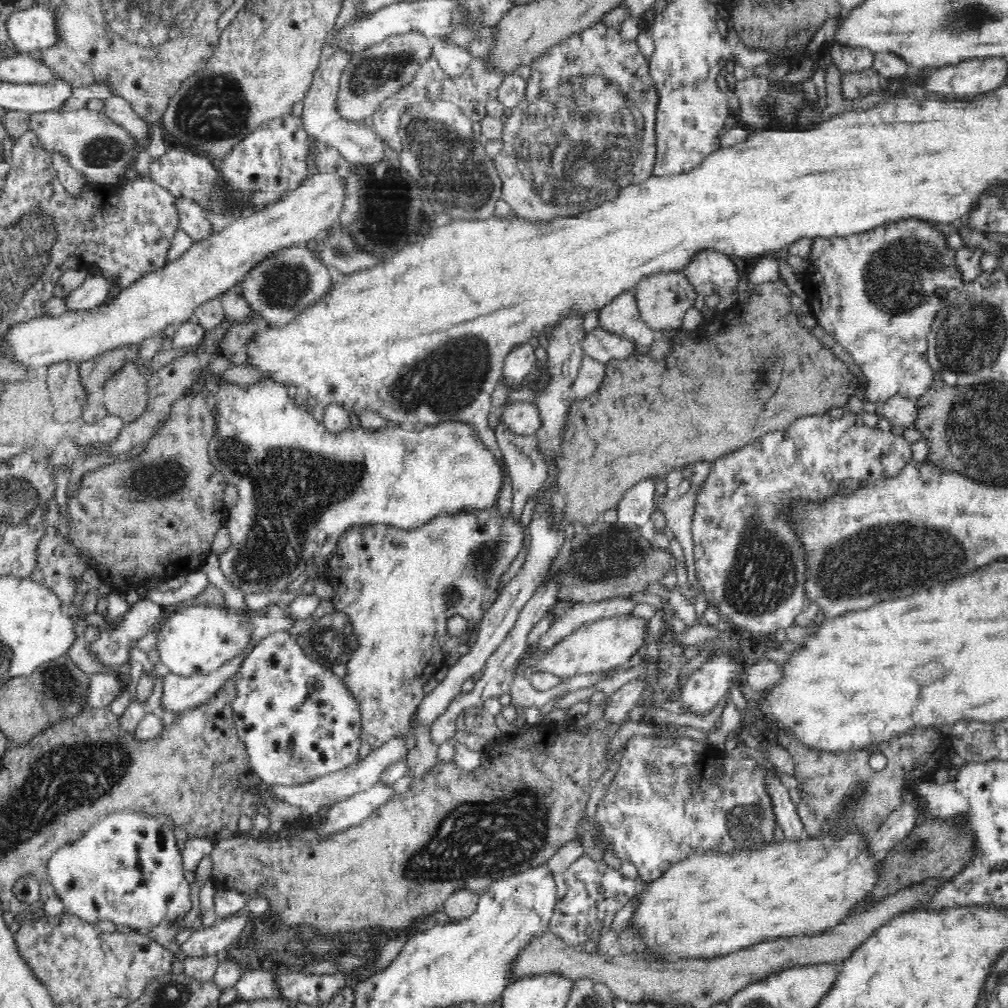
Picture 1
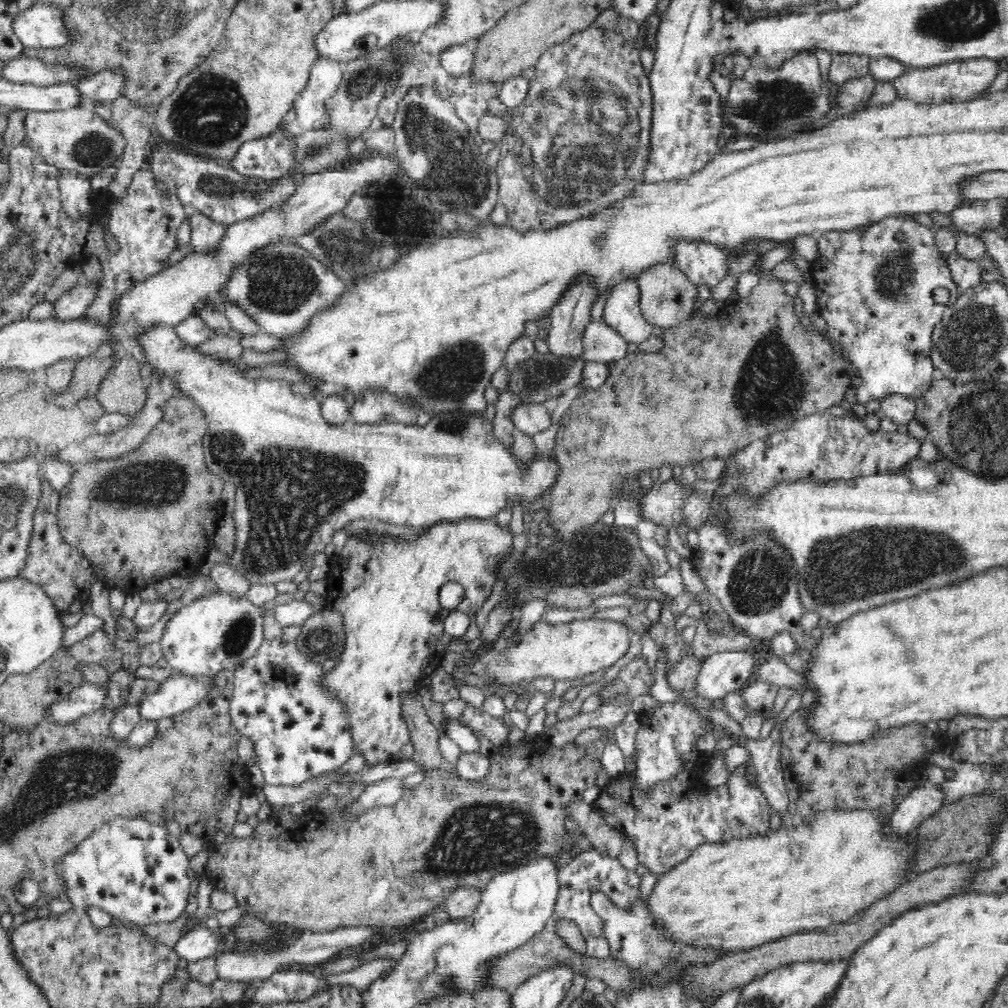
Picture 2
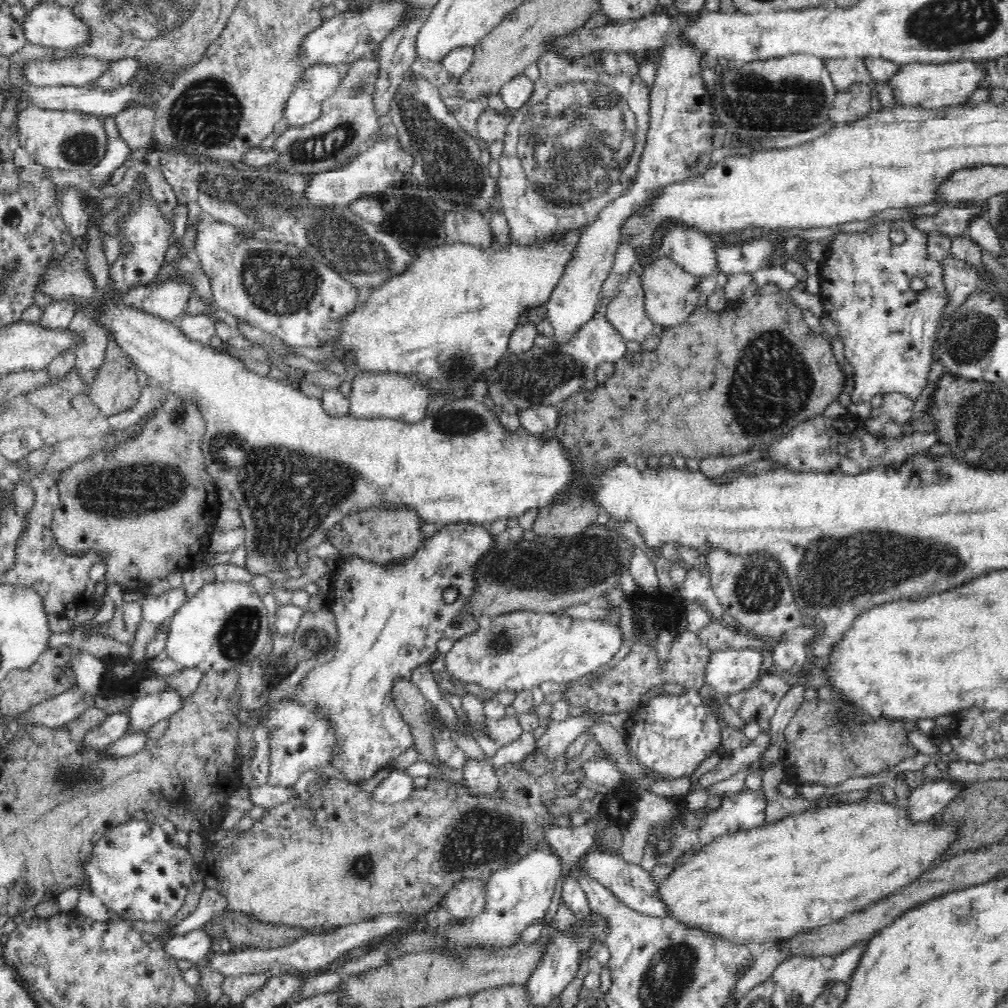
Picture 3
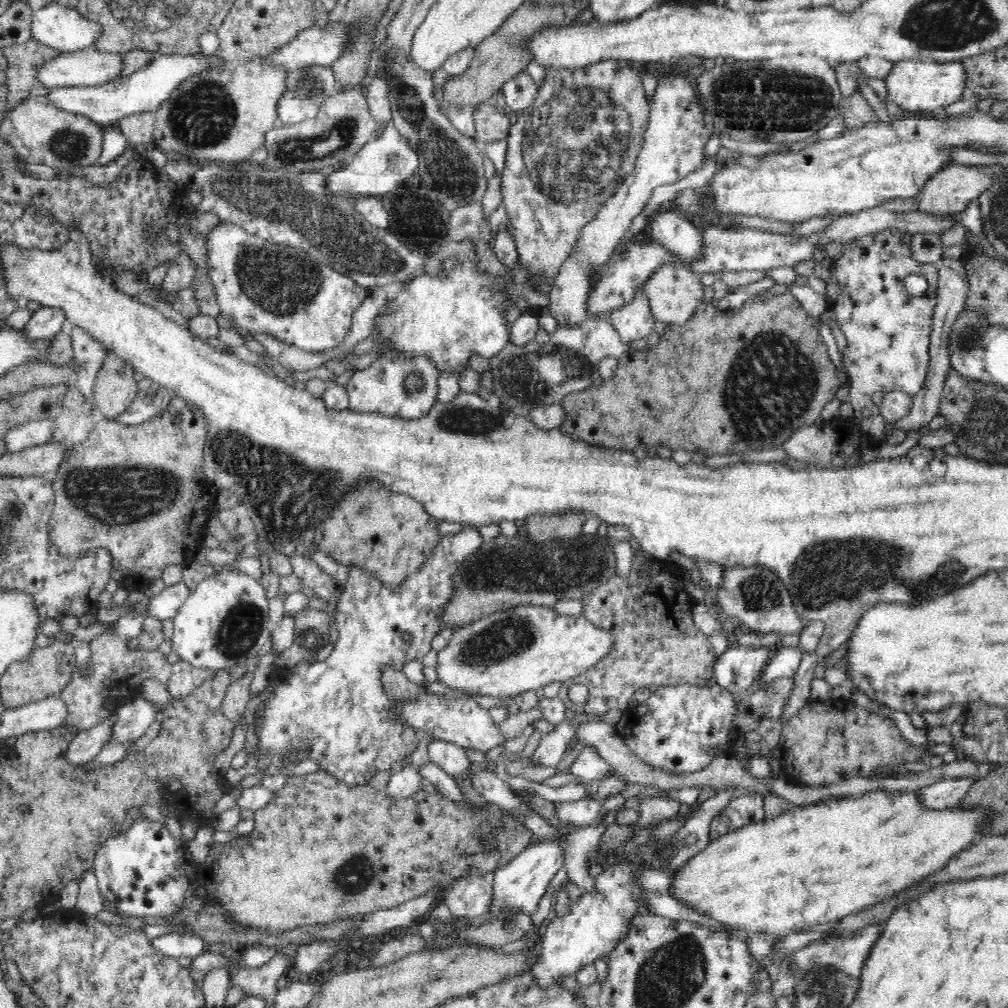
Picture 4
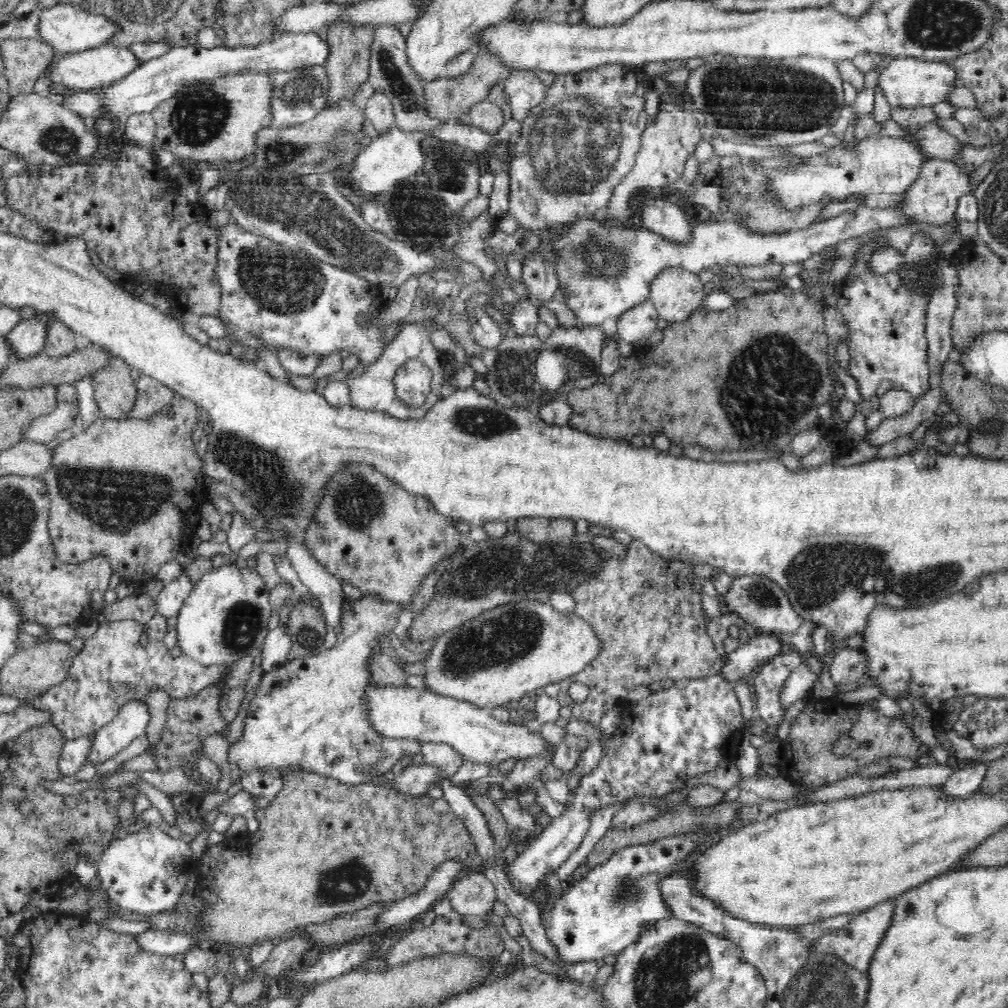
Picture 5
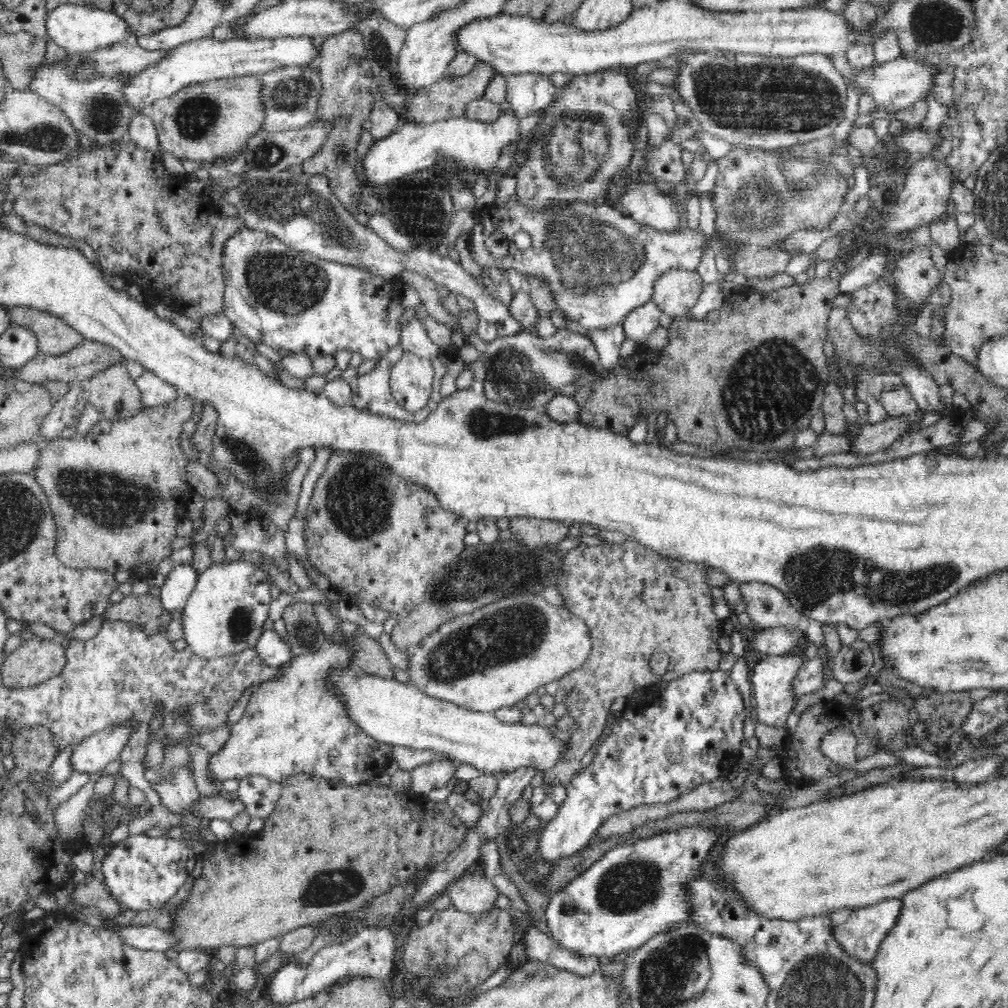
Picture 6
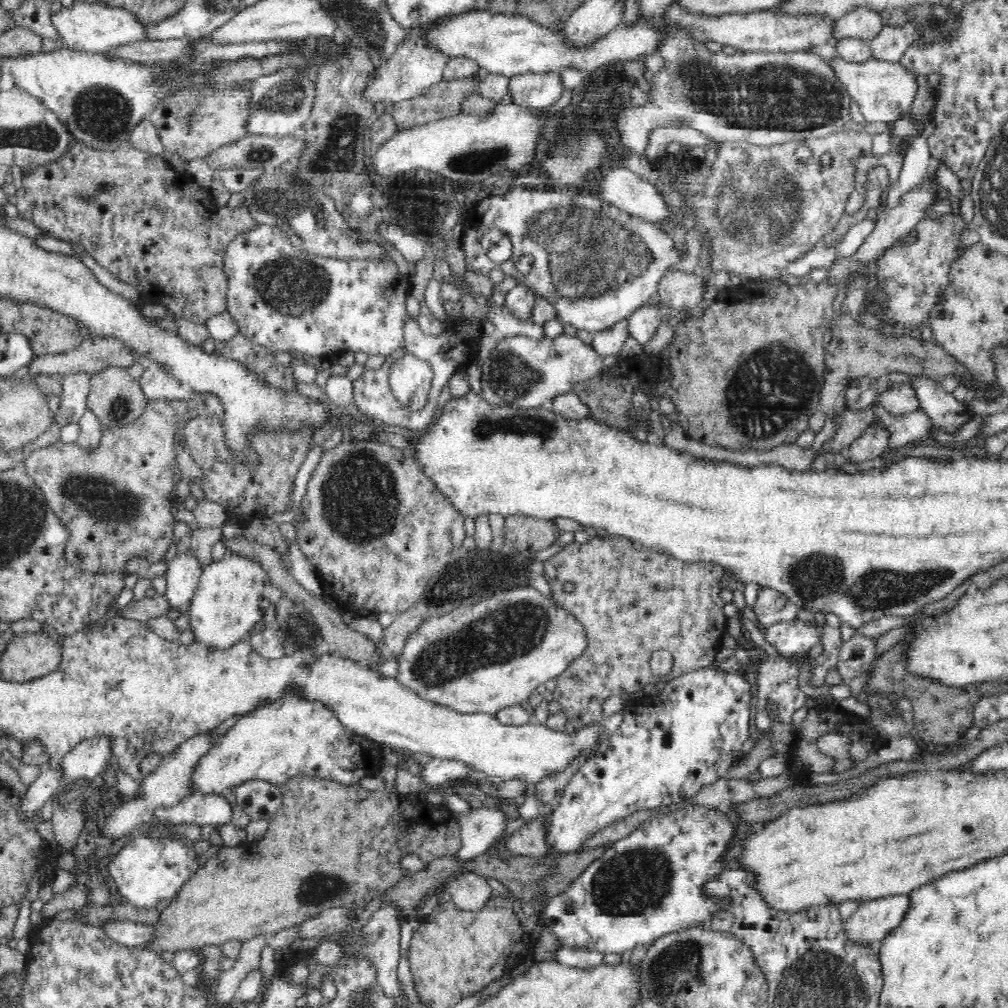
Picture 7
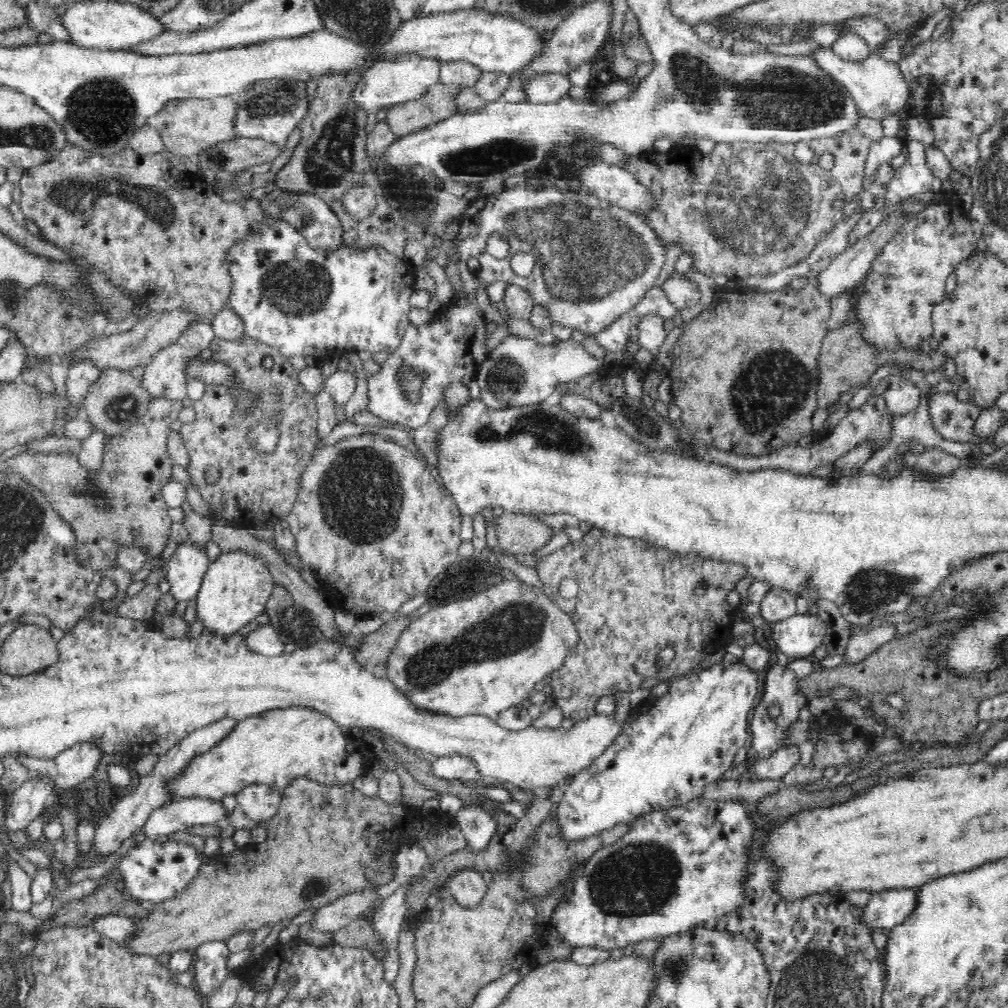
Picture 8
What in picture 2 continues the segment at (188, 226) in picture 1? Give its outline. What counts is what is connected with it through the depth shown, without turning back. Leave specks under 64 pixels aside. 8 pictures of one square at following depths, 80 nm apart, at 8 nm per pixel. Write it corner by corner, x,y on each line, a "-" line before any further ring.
194,209
189,211
191,245
194,252
206,256
219,250
220,242
223,242
224,234
227,233
227,227
224,227
224,224
216,224
216,221

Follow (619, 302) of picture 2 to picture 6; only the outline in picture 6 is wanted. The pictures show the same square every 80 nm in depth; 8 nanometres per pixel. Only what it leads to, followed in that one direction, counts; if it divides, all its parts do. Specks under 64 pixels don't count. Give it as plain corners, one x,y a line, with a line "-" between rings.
654,300
632,309
622,322
624,331
626,331
626,338
642,344
652,334
652,331
659,326
658,318
660,318
660,314
660,307

